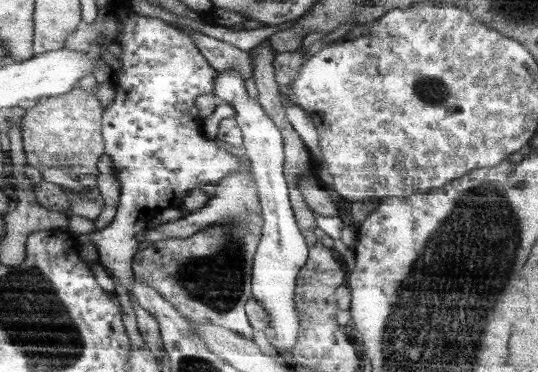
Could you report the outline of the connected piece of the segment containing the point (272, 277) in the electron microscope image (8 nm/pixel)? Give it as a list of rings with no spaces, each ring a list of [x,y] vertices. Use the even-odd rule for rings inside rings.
[[[221,70],[217,76],[217,90],[213,92],[217,102],[229,102],[235,110],[235,120],[239,120],[239,126],[245,134],[243,148],[247,150],[247,158],[253,164],[253,176],[259,186],[257,194],[261,196],[263,206],[263,218],[265,218],[265,234],[261,236],[261,244],[255,258],[253,268],[253,296],[263,304],[271,318],[271,344],[275,352],[295,352],[295,344],[299,344],[301,334],[301,314],[297,310],[297,284],[299,274],[307,266],[311,248],[299,230],[297,214],[293,210],[291,202],[291,188],[285,174],[285,136],[283,130],[277,126],[277,122],[267,114],[267,110],[261,106],[259,100],[253,100],[245,86],[245,74],[237,70]]]

